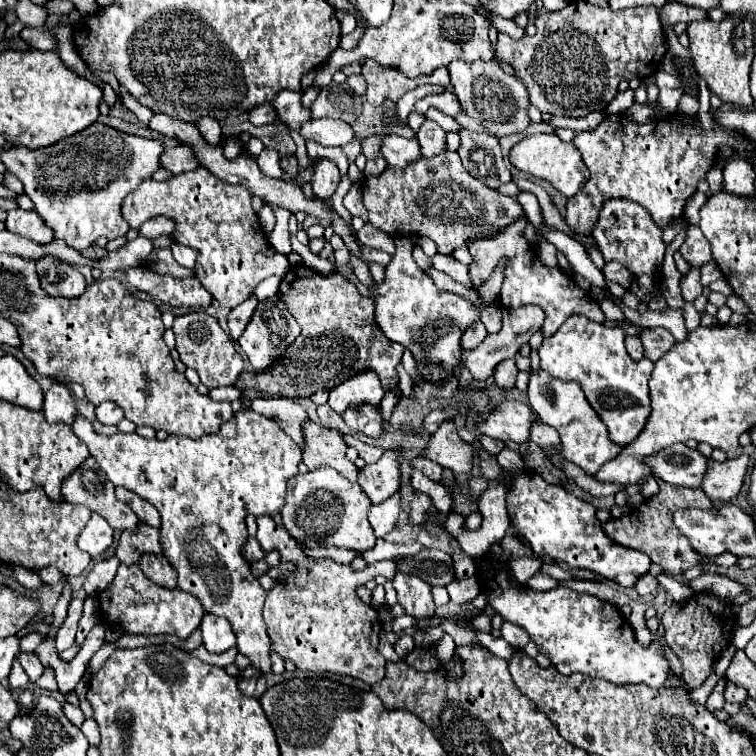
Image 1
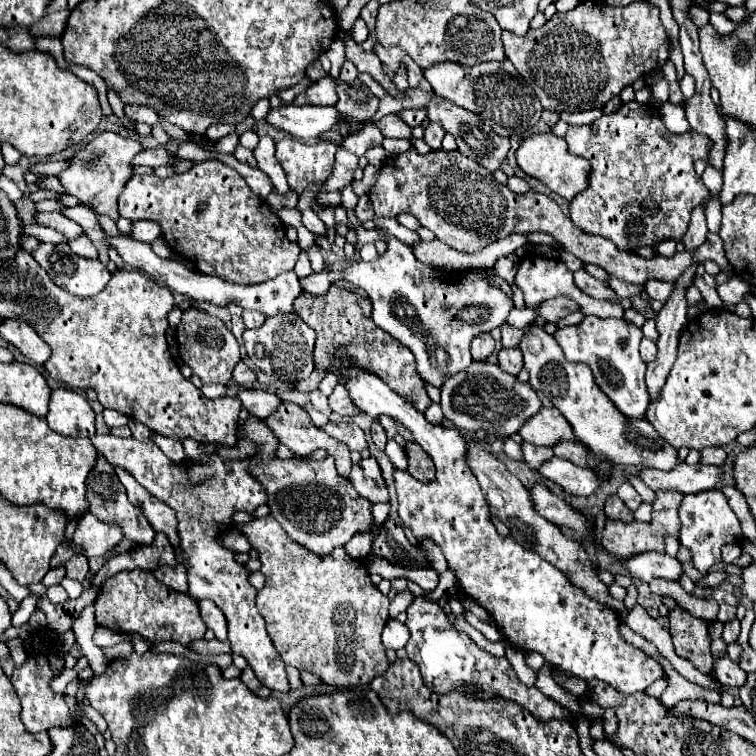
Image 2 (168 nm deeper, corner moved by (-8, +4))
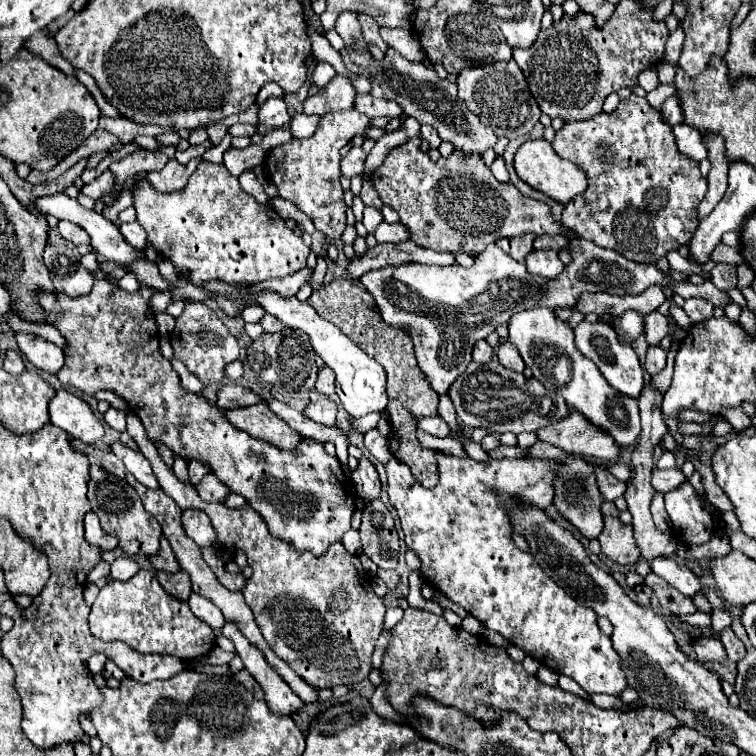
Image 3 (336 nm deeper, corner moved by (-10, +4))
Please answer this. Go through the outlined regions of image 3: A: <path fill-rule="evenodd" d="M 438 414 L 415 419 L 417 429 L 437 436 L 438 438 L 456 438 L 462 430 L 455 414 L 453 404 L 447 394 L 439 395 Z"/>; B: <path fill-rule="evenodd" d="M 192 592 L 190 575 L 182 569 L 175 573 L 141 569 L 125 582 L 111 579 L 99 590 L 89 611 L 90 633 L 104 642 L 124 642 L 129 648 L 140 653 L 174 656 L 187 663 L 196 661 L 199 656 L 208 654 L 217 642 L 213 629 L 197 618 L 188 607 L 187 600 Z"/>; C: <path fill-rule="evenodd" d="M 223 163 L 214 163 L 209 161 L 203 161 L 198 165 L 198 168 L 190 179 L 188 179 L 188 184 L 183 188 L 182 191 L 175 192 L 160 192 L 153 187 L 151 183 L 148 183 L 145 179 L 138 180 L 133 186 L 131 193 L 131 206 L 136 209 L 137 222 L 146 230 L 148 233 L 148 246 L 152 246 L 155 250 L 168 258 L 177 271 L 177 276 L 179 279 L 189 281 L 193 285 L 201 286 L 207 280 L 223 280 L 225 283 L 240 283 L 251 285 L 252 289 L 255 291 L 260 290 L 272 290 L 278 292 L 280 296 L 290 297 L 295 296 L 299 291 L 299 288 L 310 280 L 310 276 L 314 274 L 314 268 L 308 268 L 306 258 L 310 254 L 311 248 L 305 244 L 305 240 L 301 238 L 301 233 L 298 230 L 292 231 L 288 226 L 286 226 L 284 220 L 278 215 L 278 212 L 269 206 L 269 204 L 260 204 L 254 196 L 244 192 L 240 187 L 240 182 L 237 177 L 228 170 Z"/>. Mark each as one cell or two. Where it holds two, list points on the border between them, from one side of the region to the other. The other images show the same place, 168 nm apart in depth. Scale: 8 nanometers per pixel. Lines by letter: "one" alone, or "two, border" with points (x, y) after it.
A: two, border (439, 413), (450, 428), (451, 436)
B: two, border (156, 572), (157, 581), (169, 594), (186, 601)
C: two, border (306, 266), (289, 275), (271, 278), (251, 285)

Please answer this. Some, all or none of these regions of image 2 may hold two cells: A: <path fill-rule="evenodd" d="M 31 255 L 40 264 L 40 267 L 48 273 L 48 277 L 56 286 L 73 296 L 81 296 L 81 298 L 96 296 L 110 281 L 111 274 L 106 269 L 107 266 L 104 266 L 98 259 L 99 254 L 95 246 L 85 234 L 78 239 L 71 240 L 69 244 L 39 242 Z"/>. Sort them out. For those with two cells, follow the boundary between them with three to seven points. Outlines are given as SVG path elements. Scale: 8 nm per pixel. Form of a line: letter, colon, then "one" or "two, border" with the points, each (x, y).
A: two, border (69, 244), (68, 246), (77, 255), (89, 259), (97, 259)

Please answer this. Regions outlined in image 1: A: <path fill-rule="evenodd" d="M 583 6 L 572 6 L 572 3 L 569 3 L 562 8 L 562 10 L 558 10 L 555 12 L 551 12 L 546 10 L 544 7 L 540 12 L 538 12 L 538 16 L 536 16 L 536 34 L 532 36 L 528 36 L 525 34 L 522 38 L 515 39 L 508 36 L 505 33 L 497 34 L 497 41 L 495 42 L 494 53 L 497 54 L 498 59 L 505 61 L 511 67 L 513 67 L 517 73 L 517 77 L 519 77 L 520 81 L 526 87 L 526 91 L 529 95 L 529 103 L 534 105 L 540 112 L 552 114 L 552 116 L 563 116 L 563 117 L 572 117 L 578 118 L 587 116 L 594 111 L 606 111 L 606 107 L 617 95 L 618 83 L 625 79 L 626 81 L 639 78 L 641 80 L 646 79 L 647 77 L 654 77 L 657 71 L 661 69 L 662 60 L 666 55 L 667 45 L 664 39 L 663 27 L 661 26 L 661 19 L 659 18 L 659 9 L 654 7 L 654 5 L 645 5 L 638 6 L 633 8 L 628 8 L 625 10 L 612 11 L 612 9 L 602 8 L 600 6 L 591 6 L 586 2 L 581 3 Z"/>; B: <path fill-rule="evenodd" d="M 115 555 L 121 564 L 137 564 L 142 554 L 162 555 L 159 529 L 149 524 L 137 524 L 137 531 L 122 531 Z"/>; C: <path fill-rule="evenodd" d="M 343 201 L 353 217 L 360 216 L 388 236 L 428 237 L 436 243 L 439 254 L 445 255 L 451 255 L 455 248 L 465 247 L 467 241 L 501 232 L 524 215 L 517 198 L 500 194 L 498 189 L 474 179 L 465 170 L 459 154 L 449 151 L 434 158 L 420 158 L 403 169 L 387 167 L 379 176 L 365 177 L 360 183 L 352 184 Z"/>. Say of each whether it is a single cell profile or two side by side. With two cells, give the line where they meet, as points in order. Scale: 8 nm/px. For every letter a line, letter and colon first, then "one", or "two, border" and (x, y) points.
A: one
B: one
C: two, border (360, 183), (362, 203), (366, 210), (367, 220)

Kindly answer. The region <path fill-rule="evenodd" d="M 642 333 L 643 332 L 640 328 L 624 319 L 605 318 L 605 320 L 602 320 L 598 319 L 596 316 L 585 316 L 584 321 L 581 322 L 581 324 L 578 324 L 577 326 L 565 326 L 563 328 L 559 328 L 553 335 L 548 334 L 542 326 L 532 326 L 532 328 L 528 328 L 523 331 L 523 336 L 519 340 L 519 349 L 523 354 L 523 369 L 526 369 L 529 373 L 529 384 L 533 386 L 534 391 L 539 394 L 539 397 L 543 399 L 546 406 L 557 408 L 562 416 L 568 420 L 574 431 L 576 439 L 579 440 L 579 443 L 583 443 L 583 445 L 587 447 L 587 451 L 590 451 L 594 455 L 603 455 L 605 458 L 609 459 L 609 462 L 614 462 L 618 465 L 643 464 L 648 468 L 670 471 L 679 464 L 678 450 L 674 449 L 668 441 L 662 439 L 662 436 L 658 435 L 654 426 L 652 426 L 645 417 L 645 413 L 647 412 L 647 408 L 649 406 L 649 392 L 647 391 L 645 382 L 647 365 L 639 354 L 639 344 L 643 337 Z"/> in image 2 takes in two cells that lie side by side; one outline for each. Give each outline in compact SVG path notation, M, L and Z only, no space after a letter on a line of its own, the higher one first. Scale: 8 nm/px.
M585 316L581 324L559 328L553 335L568 360L590 366L594 381L602 389L602 392L610 398L610 401L615 404L618 411L622 412L623 416L628 416L629 419L643 419L649 406L649 392L645 382L647 365L639 354L642 333L640 328L624 319L605 318L605 320L602 320L596 316Z
M532 326L523 331L523 336L519 340L519 349L523 354L524 367L529 373L529 384L533 386L534 391L539 394L546 406L557 408L562 416L570 423L576 439L583 443L594 455L603 455L609 459L609 462L624 465L645 465L648 468L670 471L679 464L678 450L662 436L658 435L654 426L643 419L629 419L618 411L610 398L602 392L594 381L593 373L590 366L583 363L573 363L566 358L564 351L559 346L554 335L548 334L542 326Z

